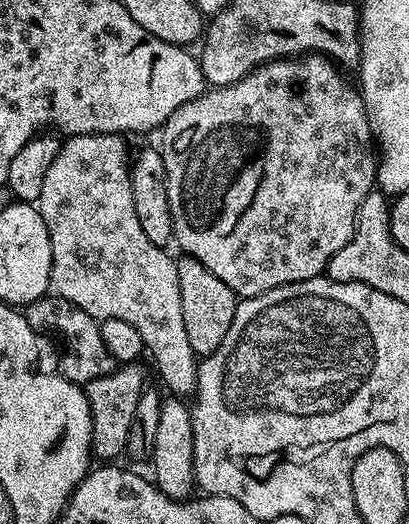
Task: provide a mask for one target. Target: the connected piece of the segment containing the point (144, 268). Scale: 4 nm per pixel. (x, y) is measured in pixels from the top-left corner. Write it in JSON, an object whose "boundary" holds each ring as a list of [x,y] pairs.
{"boundary":[[[93,133],[66,137],[59,144],[58,154],[52,159],[52,167],[48,167],[48,175],[44,175],[44,187],[36,202],[52,243],[50,283],[57,296],[68,299],[68,303],[92,315],[99,323],[108,319],[132,323],[132,327],[140,331],[145,352],[154,356],[154,365],[163,383],[171,389],[169,392],[175,398],[186,399],[198,388],[199,358],[184,331],[175,258],[170,258],[163,246],[152,243],[140,228],[130,182],[132,153],[126,150],[126,141],[125,136],[116,133]]]}

